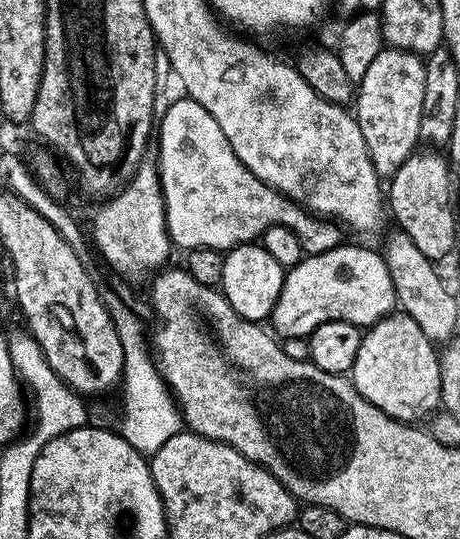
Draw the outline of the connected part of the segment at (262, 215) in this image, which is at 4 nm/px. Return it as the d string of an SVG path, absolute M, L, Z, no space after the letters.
M183 99L177 101L168 110L167 114L159 122L159 135L155 140L155 148L157 144L157 158L155 157L155 165L158 174L161 176L162 197L165 199L166 210L166 230L169 234L169 239L181 250L188 250L191 248L216 248L218 250L228 250L237 247L239 244L247 244L256 241L258 238L264 236L265 231L273 224L282 224L287 226L290 230L299 237L301 245L305 247L306 253L312 254L315 252L326 252L332 248L338 248L343 243L343 236L341 236L342 229L338 227L332 219L318 218L313 213L308 212L301 205L296 204L293 200L288 200L286 196L276 192L271 186L267 186L259 178L255 178L255 174L251 174L251 170L247 170L247 166L243 166L243 162L239 162L239 158L235 154L235 150L231 150L231 142L227 142L227 134L223 134L223 130L219 130L219 122L215 122L215 118L211 118L211 114L207 114L207 110L203 110L203 106L199 106L199 102L191 99Z

